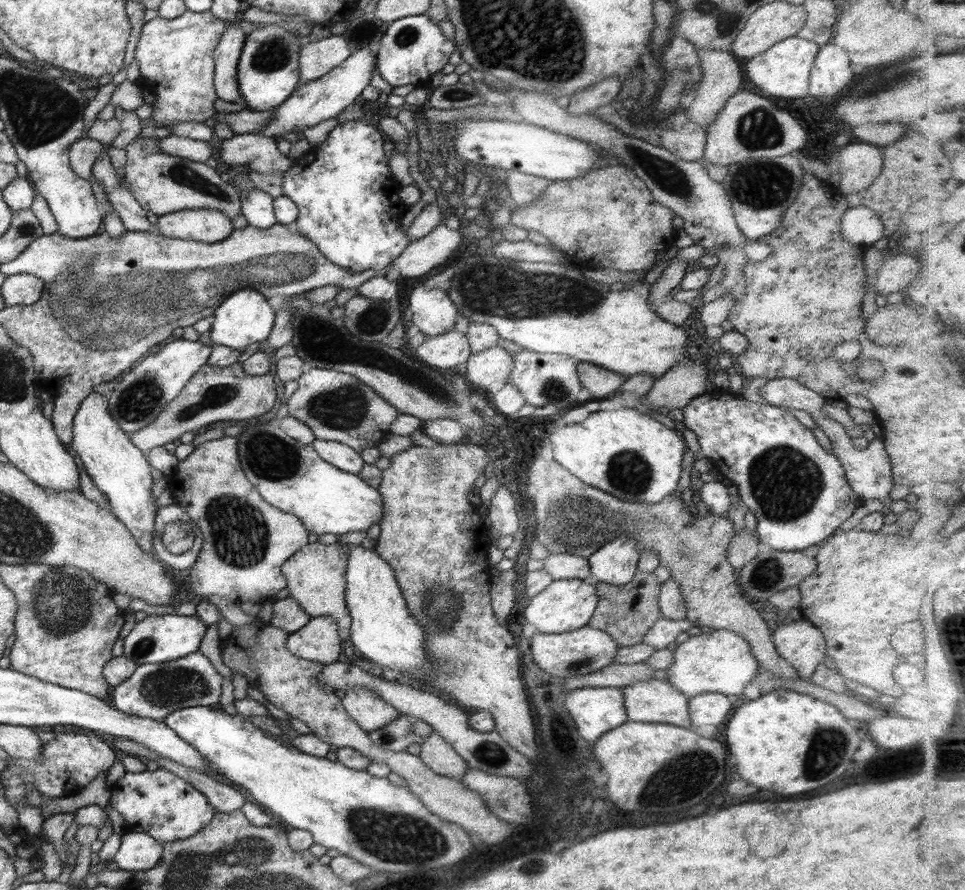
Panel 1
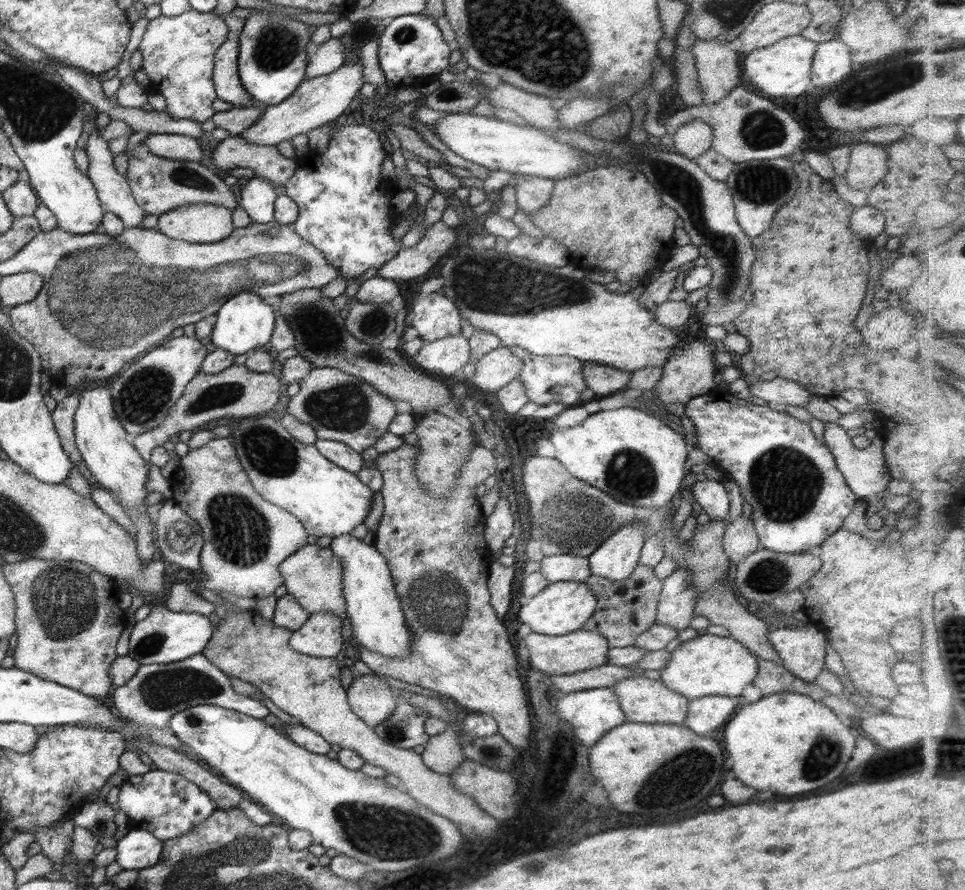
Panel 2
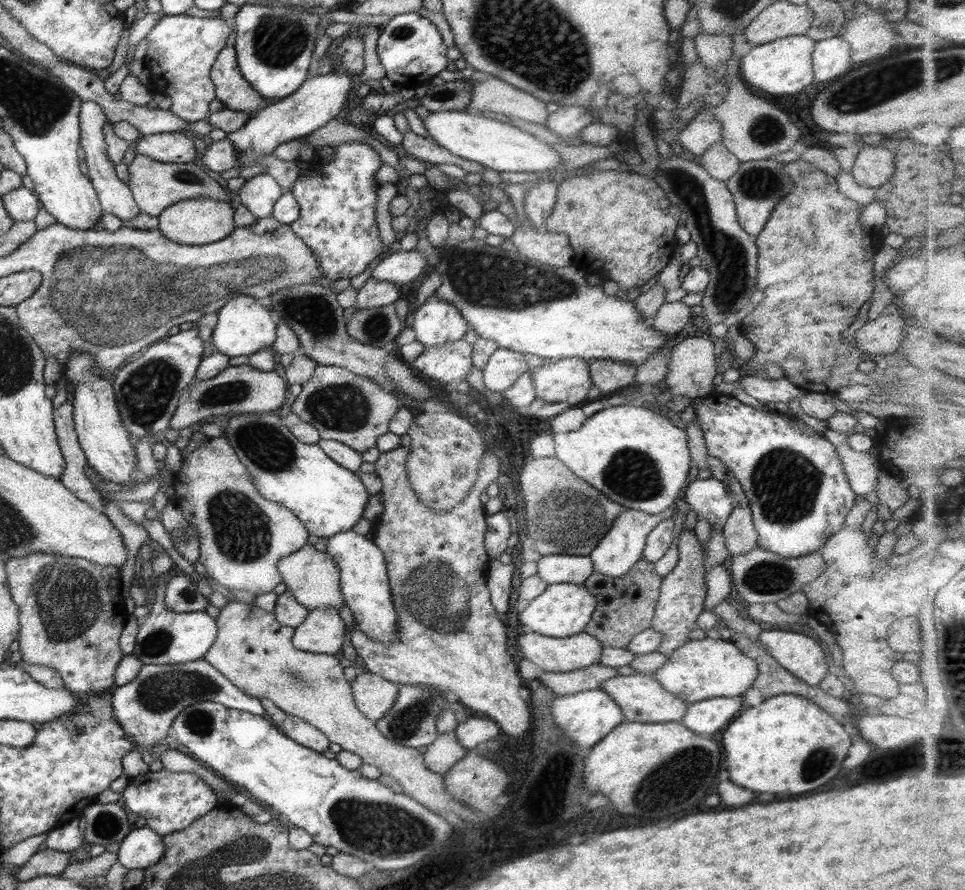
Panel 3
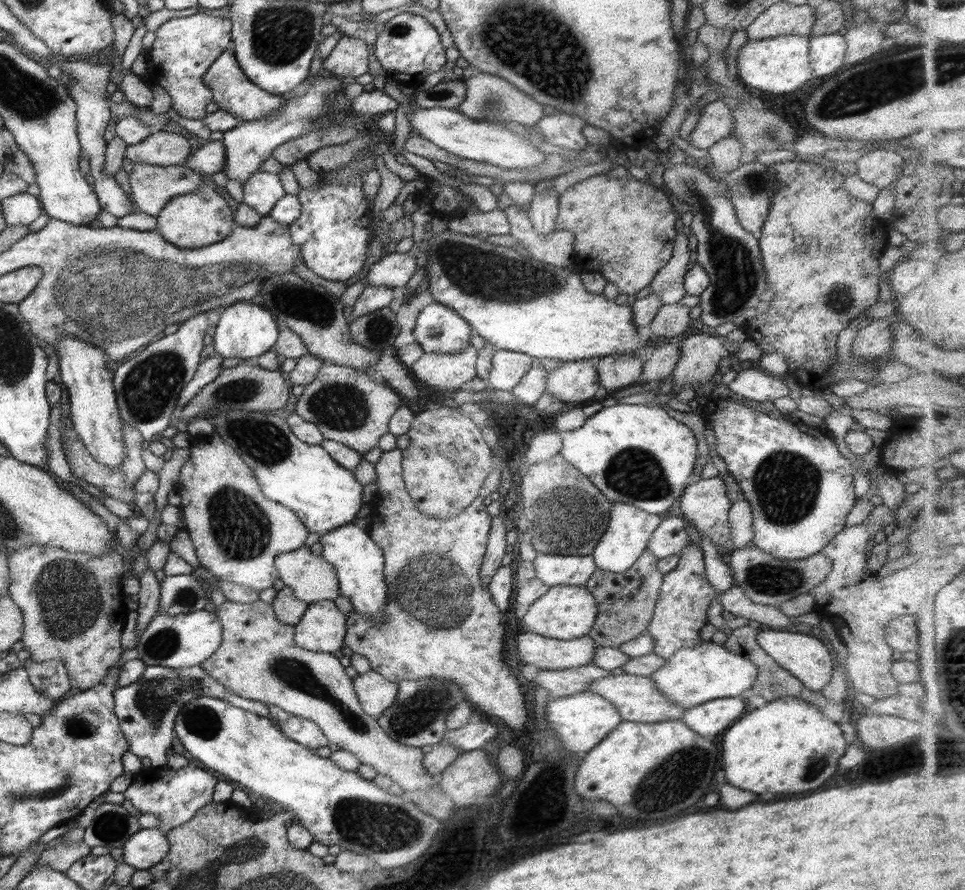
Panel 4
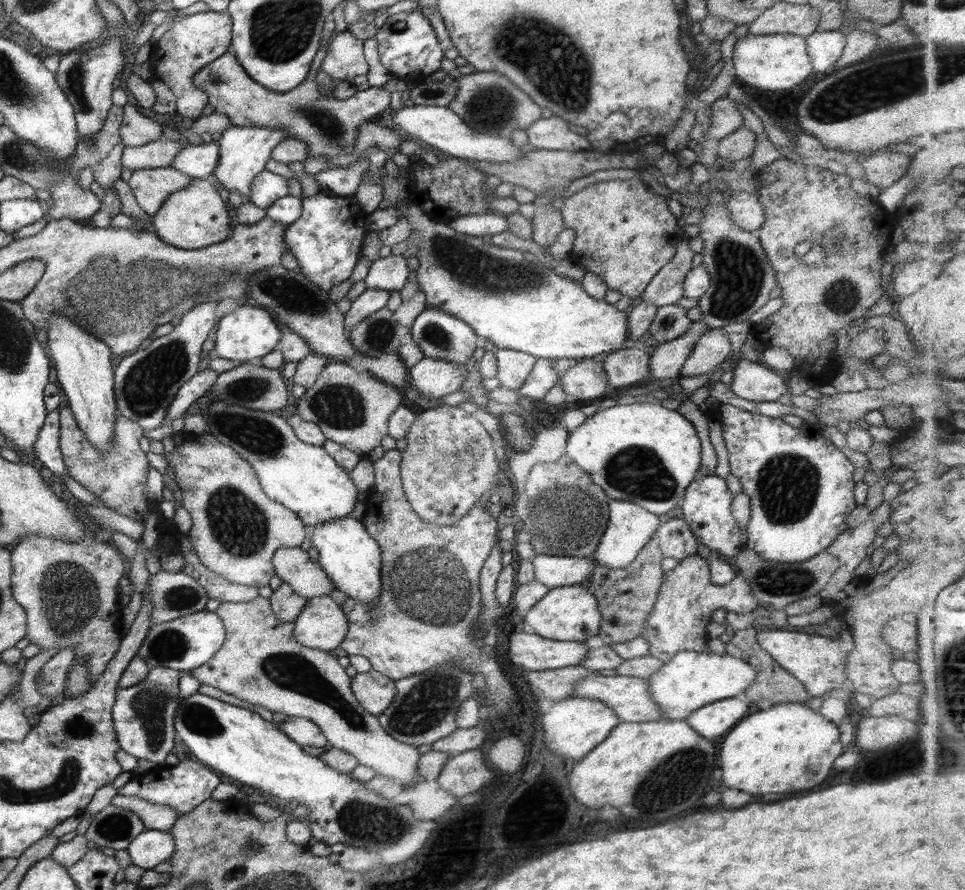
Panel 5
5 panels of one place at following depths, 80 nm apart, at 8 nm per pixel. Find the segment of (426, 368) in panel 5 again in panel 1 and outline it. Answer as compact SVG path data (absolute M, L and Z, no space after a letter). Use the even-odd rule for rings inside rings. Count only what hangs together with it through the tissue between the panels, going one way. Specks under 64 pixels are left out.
M455 330L426 339L414 352L419 363L443 370L465 363L471 353L466 336Z

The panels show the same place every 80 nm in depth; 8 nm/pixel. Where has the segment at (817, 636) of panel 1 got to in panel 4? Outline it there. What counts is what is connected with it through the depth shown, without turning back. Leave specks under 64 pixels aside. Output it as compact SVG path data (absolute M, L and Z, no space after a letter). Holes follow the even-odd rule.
M766 629L765 631L757 631L756 643L780 668L784 668L789 674L792 674L807 690L820 692L824 686L829 684L833 671L831 656L829 650L819 639L811 637L809 634Z

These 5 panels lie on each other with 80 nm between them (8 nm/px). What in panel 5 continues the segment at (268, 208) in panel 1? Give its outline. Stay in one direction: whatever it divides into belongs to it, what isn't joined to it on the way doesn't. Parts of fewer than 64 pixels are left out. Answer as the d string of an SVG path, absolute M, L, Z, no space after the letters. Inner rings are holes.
M263 169L251 183L249 202L266 209L274 200L288 195L288 179Z

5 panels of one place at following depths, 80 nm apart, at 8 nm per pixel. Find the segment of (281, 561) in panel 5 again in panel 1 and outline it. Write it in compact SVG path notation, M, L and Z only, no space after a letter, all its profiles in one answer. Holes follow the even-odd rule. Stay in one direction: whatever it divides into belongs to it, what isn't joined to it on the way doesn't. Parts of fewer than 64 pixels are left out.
M307 543L295 554L292 554L281 565L282 575L287 582L288 594L297 601L297 604L310 616L330 616L338 626L340 640L347 645L350 635L350 616L345 602L345 569L347 555L339 543L323 545Z

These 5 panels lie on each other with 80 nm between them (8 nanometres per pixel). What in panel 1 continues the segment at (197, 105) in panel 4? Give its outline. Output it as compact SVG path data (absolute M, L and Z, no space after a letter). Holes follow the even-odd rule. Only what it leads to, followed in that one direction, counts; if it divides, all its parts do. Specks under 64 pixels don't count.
M185 10L181 16L167 20L158 16L144 22L141 27L140 37L134 49L134 58L138 62L139 72L147 84L153 84L155 100L151 105L151 124L154 126L167 126L178 122L200 122L211 118L216 111L213 103L216 99L213 86L214 62L212 52L218 39L225 32L227 24L211 12L191 12Z

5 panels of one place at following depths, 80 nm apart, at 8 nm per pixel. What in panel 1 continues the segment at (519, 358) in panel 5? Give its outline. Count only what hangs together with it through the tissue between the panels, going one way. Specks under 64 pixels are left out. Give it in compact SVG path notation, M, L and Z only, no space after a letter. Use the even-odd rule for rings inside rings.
M497 346L470 354L465 362L464 380L470 387L489 388L494 382L507 382L514 358Z

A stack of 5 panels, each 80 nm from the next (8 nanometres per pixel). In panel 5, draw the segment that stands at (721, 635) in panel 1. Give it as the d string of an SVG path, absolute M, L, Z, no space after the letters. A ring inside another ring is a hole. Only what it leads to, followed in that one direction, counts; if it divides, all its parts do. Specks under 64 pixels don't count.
M681 651L671 660L662 663L661 668L646 679L650 697L659 709L660 715L669 720L686 720L698 708L726 698L743 697L743 692L755 678L755 670L738 658L727 654L716 655L703 652Z

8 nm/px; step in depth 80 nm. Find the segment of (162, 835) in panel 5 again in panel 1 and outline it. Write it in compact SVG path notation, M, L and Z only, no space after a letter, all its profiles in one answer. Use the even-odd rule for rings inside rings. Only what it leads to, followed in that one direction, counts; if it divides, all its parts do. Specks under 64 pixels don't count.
M137 830L120 836L119 848L114 856L122 871L144 871L153 868L162 856L162 846L154 838Z

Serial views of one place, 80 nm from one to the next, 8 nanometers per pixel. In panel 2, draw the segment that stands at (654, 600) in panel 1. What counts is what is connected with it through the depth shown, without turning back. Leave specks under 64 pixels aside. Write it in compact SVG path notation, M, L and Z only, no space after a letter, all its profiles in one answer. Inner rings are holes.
M637 565L626 580L605 580L599 575L589 575L584 581L596 598L593 614L582 624L583 630L599 633L608 648L623 648L632 644L635 637L655 624L656 606L662 582L648 566Z

